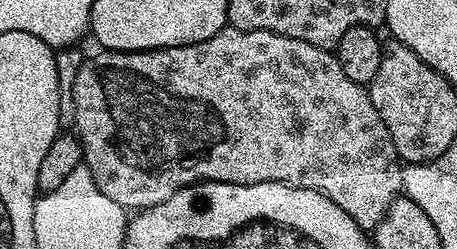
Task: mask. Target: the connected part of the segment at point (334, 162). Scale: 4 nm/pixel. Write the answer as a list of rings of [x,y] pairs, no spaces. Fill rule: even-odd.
[[[226,25],[219,33],[215,33],[215,37],[211,37],[207,41],[199,41],[191,45],[179,45],[178,47],[161,47],[157,51],[119,51],[110,49],[110,51],[101,51],[94,59],[85,59],[78,70],[78,75],[74,79],[73,85],[74,97],[74,121],[76,138],[81,140],[81,154],[83,156],[84,166],[88,167],[91,177],[95,181],[95,185],[99,185],[99,189],[107,197],[111,197],[111,201],[115,201],[115,205],[126,209],[144,209],[154,207],[163,201],[167,201],[167,197],[171,197],[178,191],[180,187],[190,187],[192,183],[204,183],[206,181],[219,181],[220,183],[234,183],[235,185],[251,185],[252,183],[266,183],[267,181],[275,181],[276,183],[290,183],[296,187],[303,189],[315,189],[319,193],[323,193],[327,197],[331,197],[331,201],[335,201],[335,205],[339,205],[339,209],[343,209],[343,213],[347,213],[347,217],[351,217],[351,221],[355,221],[355,225],[359,225],[366,233],[372,232],[378,225],[379,221],[383,221],[383,217],[387,213],[387,209],[402,194],[401,189],[401,168],[403,161],[397,156],[395,145],[391,141],[391,133],[387,133],[387,125],[383,125],[383,117],[379,117],[379,109],[375,109],[375,105],[371,105],[371,97],[368,90],[362,84],[351,81],[351,77],[347,77],[347,73],[343,73],[343,65],[339,65],[336,54],[332,50],[324,47],[316,47],[307,41],[299,41],[295,37],[287,37],[279,33],[271,33],[270,31],[240,31],[238,27]]]

